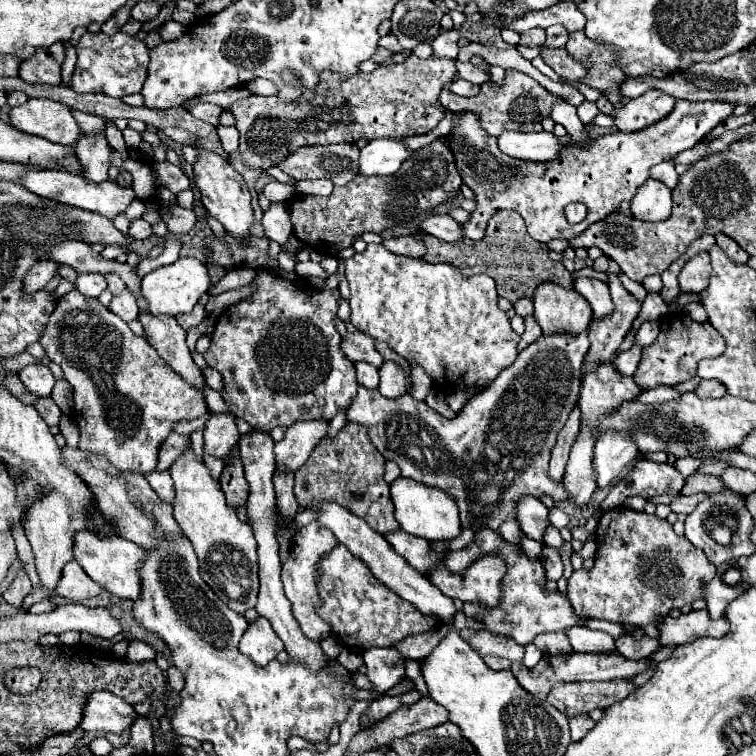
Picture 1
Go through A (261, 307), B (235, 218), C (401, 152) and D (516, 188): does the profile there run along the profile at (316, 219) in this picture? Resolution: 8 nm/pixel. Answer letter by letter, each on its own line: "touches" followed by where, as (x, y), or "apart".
A: apart
B: apart
C: touches (391, 174)
D: touches (454, 160)

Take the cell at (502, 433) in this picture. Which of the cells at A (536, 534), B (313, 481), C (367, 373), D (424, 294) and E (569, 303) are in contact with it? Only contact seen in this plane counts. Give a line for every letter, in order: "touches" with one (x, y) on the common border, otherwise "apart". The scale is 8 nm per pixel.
A: touches (518, 506)
B: touches (369, 438)
C: touches (368, 387)
D: touches (500, 371)
E: touches (564, 331)

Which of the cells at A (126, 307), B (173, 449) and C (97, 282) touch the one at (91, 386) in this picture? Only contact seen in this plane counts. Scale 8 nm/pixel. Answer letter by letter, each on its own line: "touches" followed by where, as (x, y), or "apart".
A: touches (117, 315)
B: touches (158, 449)
C: touches (83, 294)

